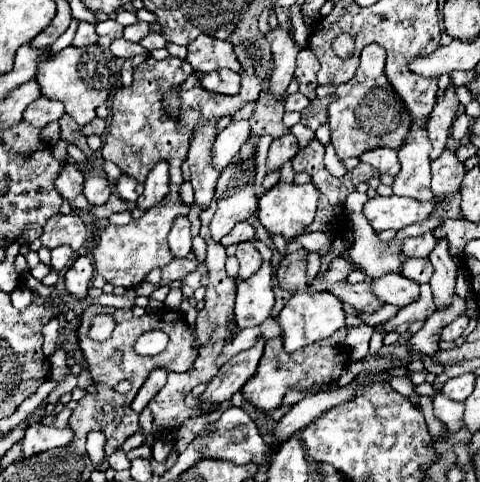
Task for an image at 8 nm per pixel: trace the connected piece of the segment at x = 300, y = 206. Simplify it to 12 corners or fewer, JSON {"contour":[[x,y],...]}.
{"contour":[[276,183],[258,199],[270,233],[298,237],[314,221],[312,183]]}

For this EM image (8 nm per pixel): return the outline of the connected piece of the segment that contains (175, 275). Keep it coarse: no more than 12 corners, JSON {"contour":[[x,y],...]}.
{"contour":[[194,253],[172,259],[162,267],[162,283],[180,281],[194,271],[198,259]]}

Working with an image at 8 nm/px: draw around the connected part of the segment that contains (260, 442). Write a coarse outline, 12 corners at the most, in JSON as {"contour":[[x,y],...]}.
{"contour":[[226,409],[202,457],[270,463],[274,451],[240,409]]}

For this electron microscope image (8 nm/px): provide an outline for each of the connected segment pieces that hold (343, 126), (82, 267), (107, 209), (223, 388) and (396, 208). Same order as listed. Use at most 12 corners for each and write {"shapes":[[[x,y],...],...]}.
{"shapes":[[[362,49],[356,75],[320,85],[340,159],[398,149],[404,103],[384,75],[386,51]],[[86,255],[66,271],[66,289],[82,299],[94,277],[94,267]],[[110,195],[104,207],[90,207],[96,217],[126,211],[126,201]],[[260,335],[220,367],[200,399],[222,403],[256,373],[266,339]],[[408,197],[368,199],[364,215],[376,233],[430,217],[434,203]]]}

